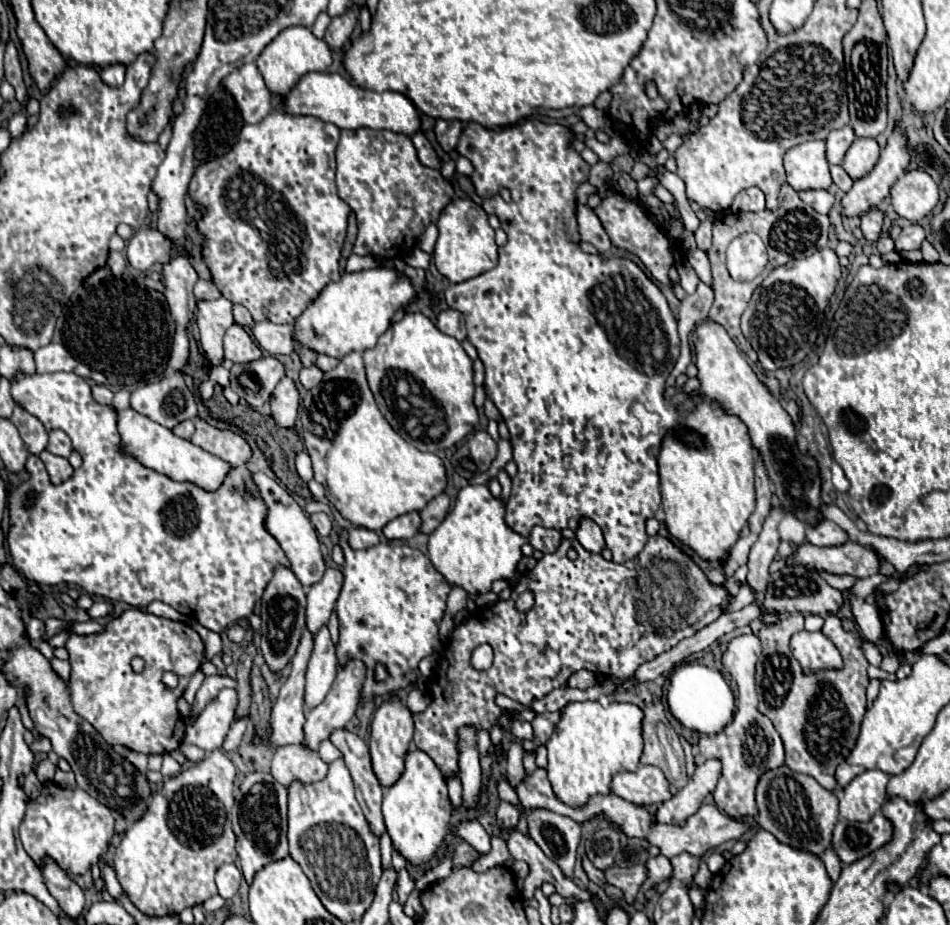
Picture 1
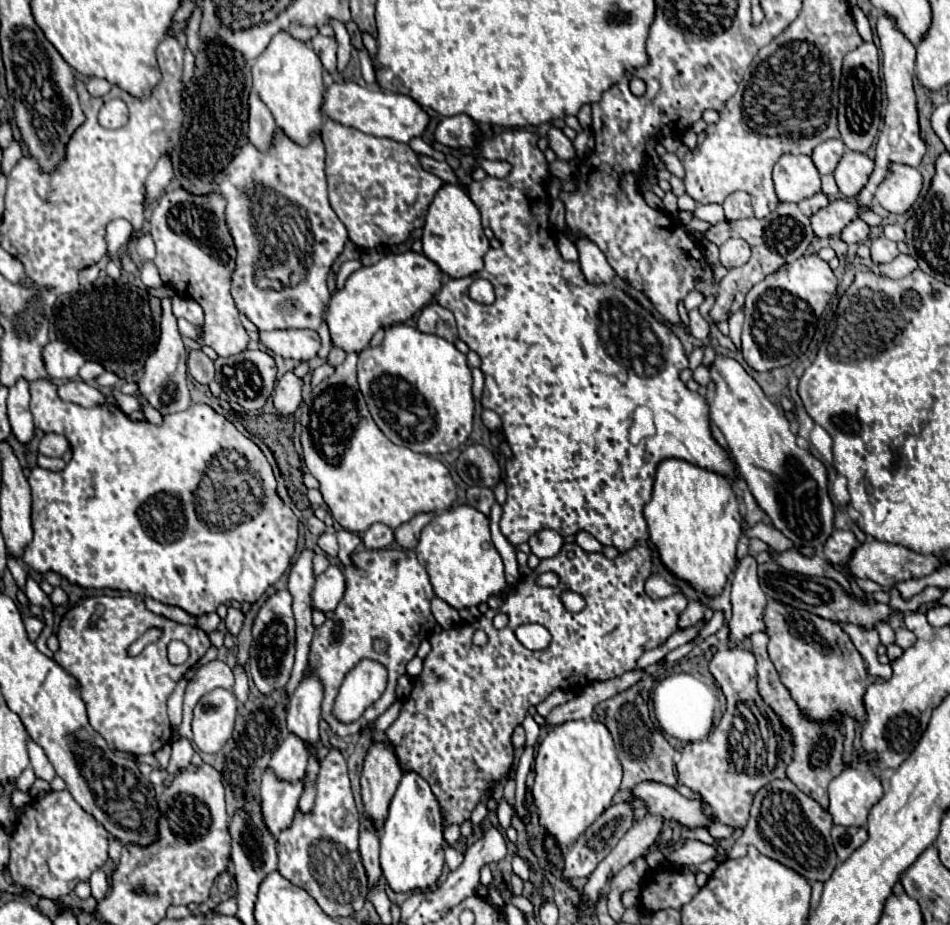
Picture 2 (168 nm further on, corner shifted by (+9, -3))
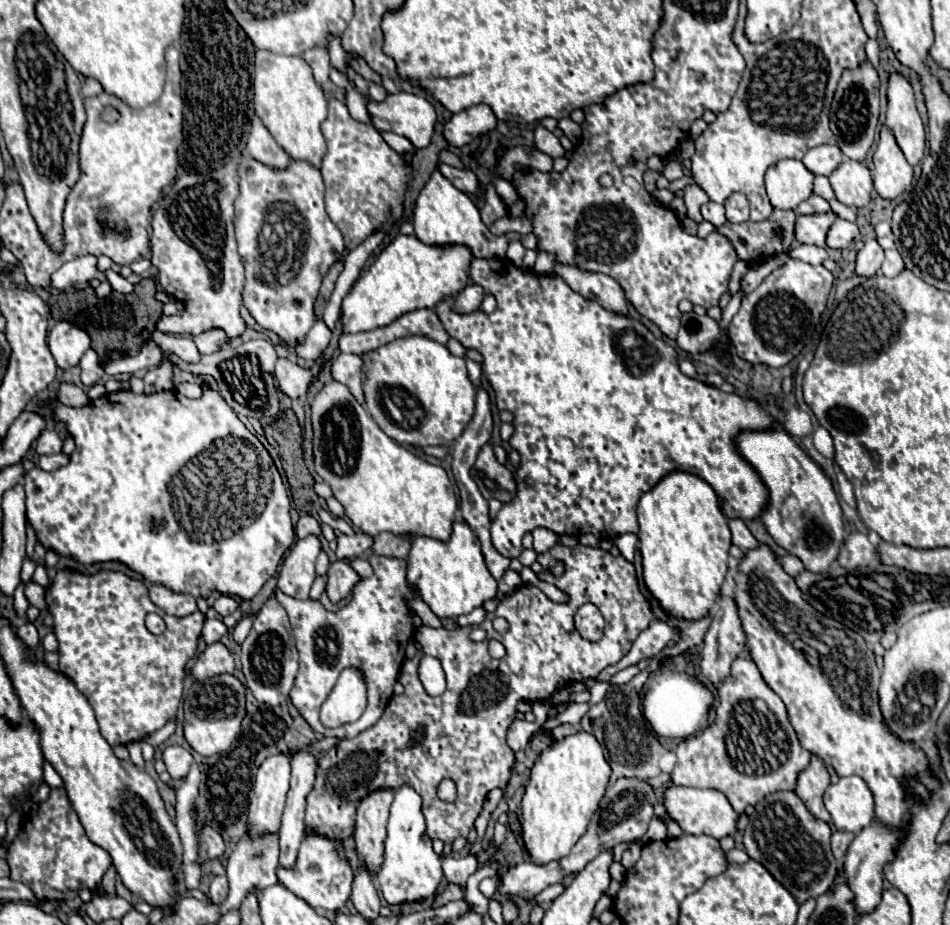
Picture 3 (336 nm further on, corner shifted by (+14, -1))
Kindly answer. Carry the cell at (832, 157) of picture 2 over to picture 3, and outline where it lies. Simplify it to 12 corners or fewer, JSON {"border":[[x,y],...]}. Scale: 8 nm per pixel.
{"border":[[838,145],[810,149],[802,163],[814,175],[830,175],[844,161]]}

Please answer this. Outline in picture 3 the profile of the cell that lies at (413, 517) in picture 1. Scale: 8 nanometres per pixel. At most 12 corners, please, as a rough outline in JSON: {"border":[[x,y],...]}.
{"border":[[362,531],[338,535],[338,559],[354,559],[372,547],[374,539]]}

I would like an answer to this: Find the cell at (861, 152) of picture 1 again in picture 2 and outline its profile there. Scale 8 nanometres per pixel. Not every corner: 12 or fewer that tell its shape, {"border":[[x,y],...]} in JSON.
{"border":[[845,151],[835,169],[839,191],[853,199],[865,187],[873,161]]}

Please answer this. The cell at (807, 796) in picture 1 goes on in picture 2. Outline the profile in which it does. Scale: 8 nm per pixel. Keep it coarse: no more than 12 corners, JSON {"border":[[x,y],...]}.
{"border":[[777,779],[757,791],[729,857],[755,845],[809,883],[839,861],[831,815]]}

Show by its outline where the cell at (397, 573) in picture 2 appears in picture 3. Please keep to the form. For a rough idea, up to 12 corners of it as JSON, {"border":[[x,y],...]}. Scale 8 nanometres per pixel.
{"border":[[370,555],[336,613],[276,599],[300,667],[290,699],[318,711],[340,671],[366,675],[368,729],[416,635],[406,559]]}

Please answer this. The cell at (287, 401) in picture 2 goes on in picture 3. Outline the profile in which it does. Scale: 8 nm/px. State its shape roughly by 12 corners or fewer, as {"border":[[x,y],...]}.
{"border":[[278,359],[274,375],[290,399],[308,393],[316,371]]}

